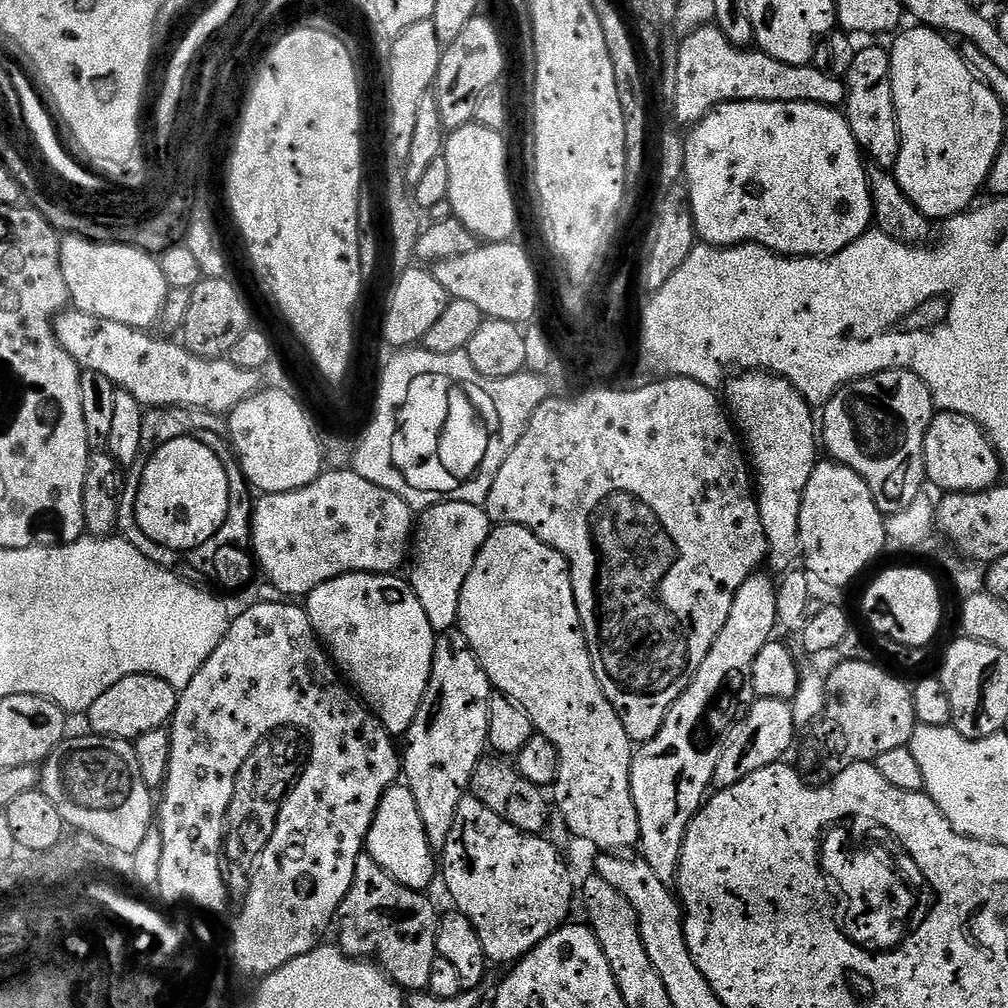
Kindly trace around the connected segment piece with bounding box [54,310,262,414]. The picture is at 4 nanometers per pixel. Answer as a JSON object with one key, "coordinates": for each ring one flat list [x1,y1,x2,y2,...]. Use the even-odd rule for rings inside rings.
{"coordinates":[[65,310,54,321,56,341,74,358,74,362,80,365,86,372,102,374,119,391,134,394,134,398,140,404,151,408,164,408,178,406,180,408,207,409,210,412,227,414,238,407,247,396,261,391,261,373,250,370,238,370,227,358,207,360,201,356,195,356,193,352,181,346,179,343,171,344,168,340,155,340,148,336,147,331,122,326,122,322,110,322,110,318,98,318,94,314,86,314,75,310]]}

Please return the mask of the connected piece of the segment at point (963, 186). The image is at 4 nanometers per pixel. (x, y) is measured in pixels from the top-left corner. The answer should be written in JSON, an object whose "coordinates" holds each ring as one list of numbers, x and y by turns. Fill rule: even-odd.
{"coordinates":[[923,26,911,27,905,27,890,44,890,78,900,127,900,153,894,175,906,198,910,198,924,216,933,222,947,222,969,211,977,203,976,195,985,191,988,175,1006,138,1006,106,972,71,960,56,959,47,945,33]]}

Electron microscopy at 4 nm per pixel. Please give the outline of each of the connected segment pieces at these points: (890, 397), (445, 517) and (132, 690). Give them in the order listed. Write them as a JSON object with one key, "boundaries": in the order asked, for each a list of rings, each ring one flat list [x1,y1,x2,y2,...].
{"boundaries":[[[891,368,888,372,879,372,867,376,865,380,856,380,839,388,823,405,822,416,822,448,829,452,835,463,854,470,870,486,870,494,874,494,874,502,885,517,898,514,898,510,906,510,914,498,922,494,920,487,925,487,924,474,924,443,926,430,934,415,932,395,922,382,912,372,902,368]],[[440,503,423,509,417,517,410,544,408,581,438,634,455,627,462,585,493,527,487,509,474,503]],[[138,674,130,678,122,678,122,682,114,682,106,694,98,694,98,700,90,706,86,719,93,733,98,736,109,736,115,740,137,740,149,730,158,730,171,721,178,690,170,686,170,682,162,682,162,678,154,678,146,674]]]}

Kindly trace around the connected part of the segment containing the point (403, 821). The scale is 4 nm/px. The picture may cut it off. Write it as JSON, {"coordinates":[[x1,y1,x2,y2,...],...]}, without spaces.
{"coordinates":[[397,782,386,790,374,820,368,831,367,855,382,866,402,886,413,888,416,892,424,892,438,876,438,860,434,857,434,849,426,838,426,828,422,826,422,814,418,814,418,802,414,802,414,794,407,783]]}

